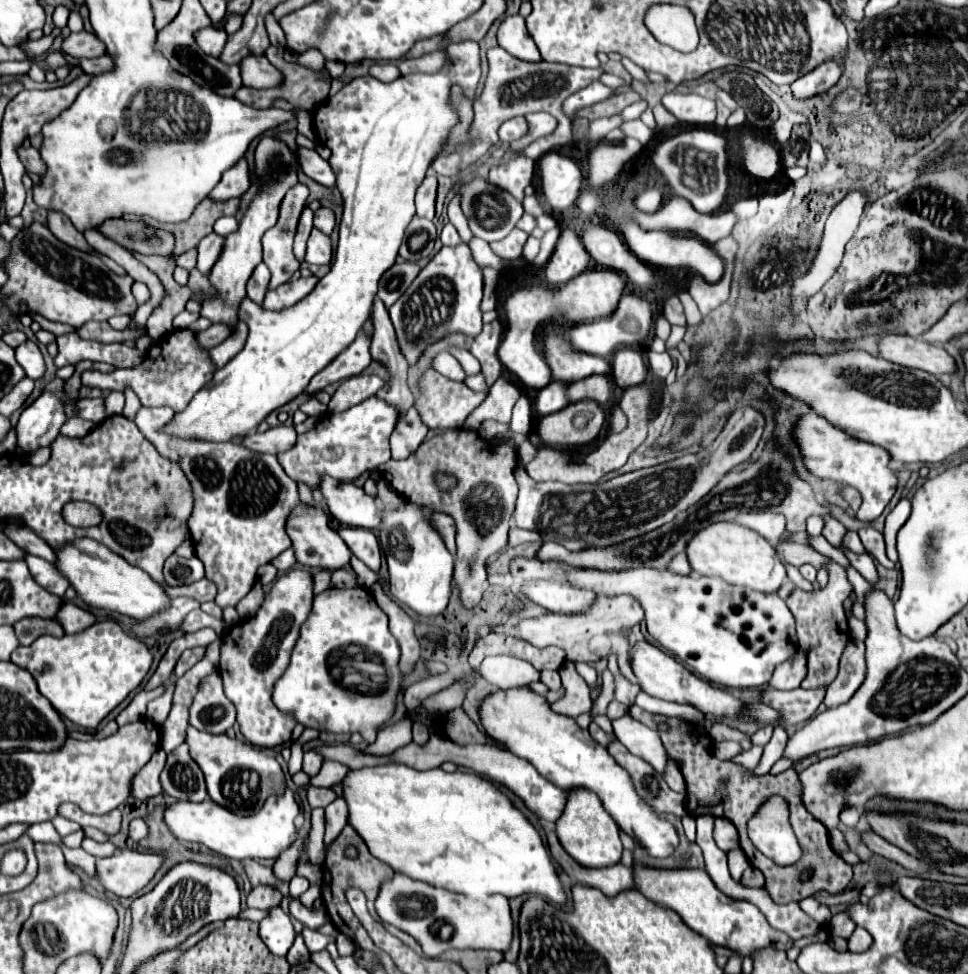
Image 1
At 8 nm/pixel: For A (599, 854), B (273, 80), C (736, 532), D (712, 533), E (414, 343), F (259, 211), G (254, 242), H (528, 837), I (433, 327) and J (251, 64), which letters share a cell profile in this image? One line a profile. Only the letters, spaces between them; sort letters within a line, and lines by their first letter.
A
B J
C D
E I
F G
H

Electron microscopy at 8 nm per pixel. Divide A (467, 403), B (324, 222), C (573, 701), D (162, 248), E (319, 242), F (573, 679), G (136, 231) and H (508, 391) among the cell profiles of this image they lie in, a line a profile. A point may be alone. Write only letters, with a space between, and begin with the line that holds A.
A
B
C F
D G
E
H

